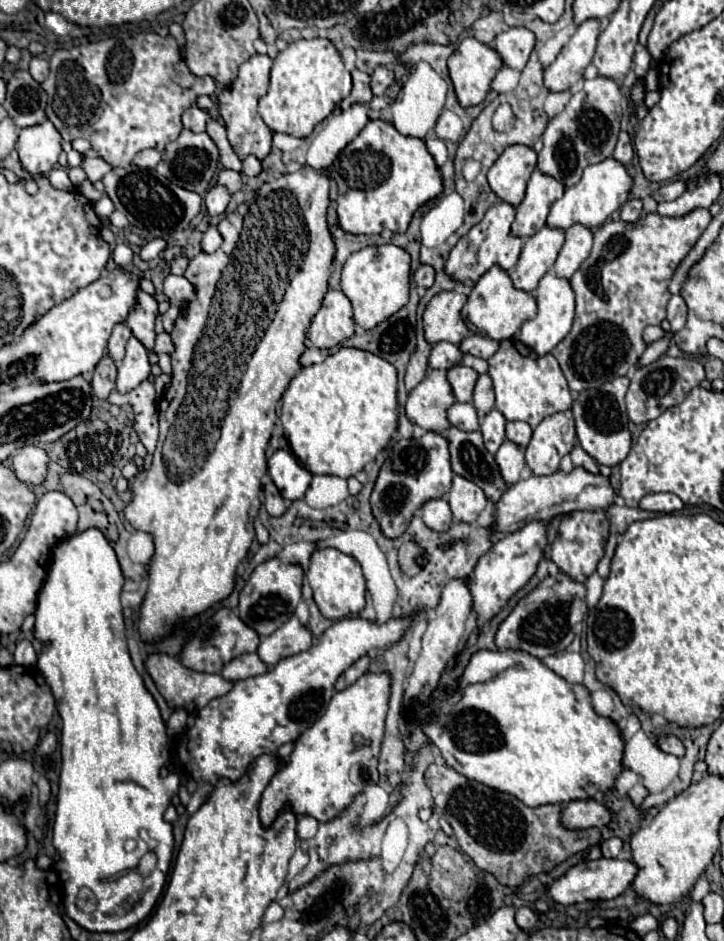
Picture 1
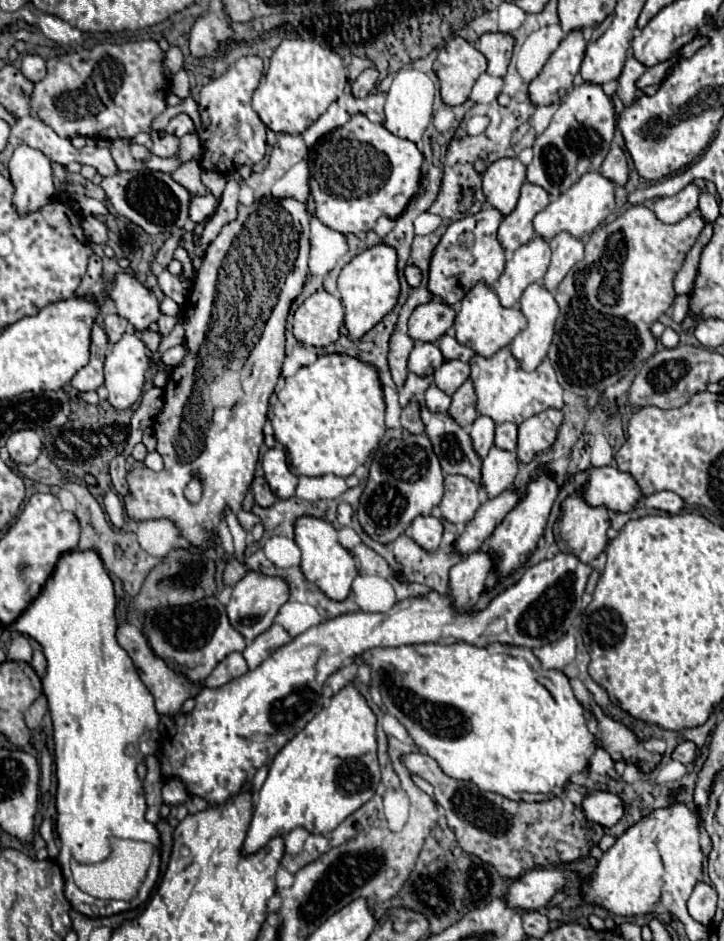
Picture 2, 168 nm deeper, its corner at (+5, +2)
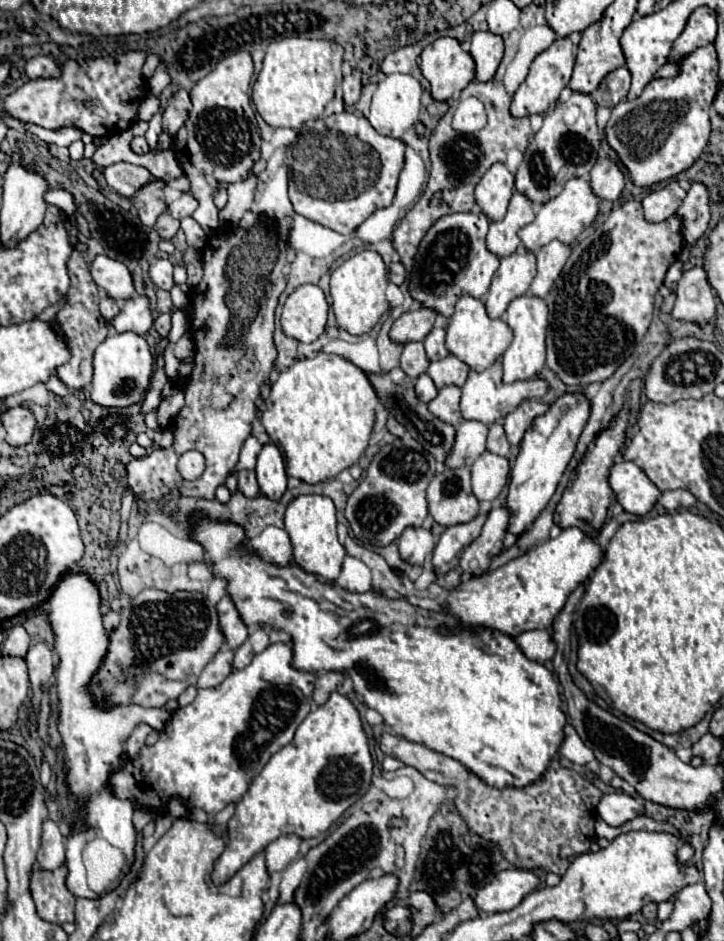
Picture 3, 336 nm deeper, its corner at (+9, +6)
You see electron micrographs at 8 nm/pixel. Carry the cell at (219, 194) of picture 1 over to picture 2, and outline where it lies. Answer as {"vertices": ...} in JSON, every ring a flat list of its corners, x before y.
{"vertices":[[208,193,204,197,192,197,190,199,190,213,188,213,188,217,194,223,202,223,206,217,214,215,216,207,218,207,218,201,214,199,212,193]]}

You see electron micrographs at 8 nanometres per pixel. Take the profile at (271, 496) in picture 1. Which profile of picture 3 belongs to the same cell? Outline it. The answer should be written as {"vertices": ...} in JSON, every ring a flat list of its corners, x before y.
{"vertices":[[238,471,238,489,246,497,260,495,260,487,258,487,258,481,256,481,256,473,254,471]]}

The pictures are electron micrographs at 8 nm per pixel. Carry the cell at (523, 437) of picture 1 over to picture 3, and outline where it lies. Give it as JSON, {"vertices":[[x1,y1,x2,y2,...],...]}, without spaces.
{"vertices":[[500,423,490,425,490,433,488,433,488,451,498,453,502,457,506,457,510,453,510,443,506,439,506,433,502,429]]}

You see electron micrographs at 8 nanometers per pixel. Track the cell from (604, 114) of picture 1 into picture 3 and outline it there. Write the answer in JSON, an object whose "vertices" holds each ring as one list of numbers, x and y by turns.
{"vertices":[[572,93,566,103,558,103,544,117,542,129,526,149,526,157,516,171,516,189,526,193,536,205,554,199,564,183,574,177,586,177,598,159,600,133,596,125,596,103,588,93]]}

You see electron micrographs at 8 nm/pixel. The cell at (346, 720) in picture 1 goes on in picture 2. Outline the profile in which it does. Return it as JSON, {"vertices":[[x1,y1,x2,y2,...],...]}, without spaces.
{"vertices":[[350,683,274,757,254,805,242,855,252,855,272,837,288,835,298,827,308,833,330,833,330,829,336,829,350,813,370,801,378,785,376,715]]}

